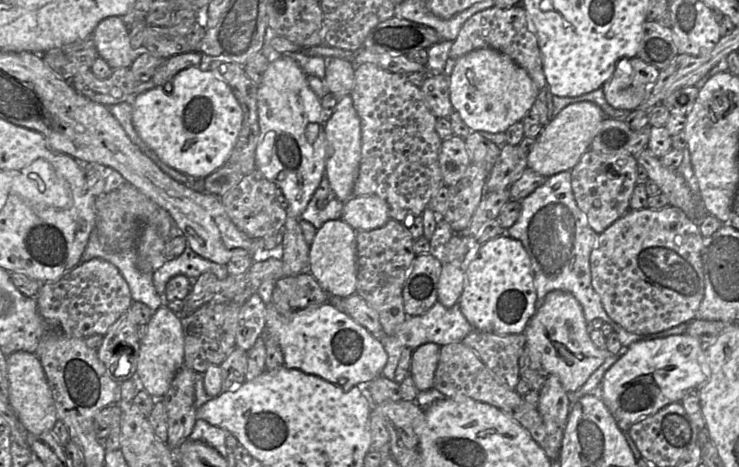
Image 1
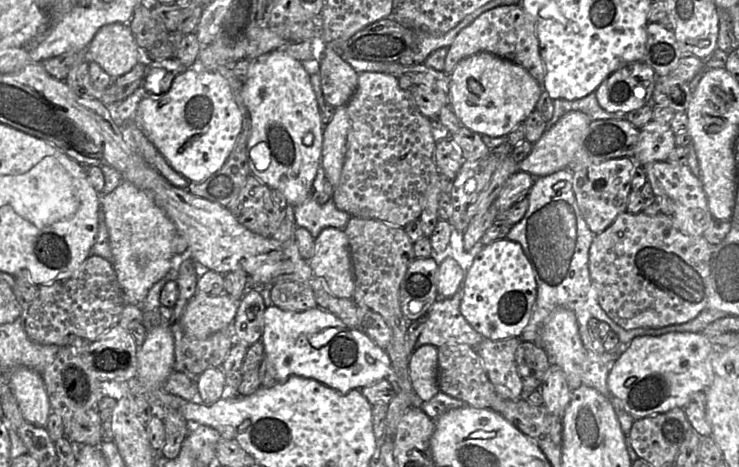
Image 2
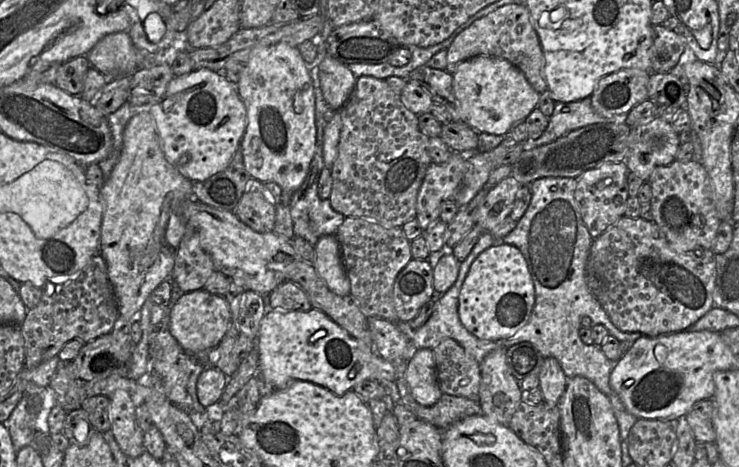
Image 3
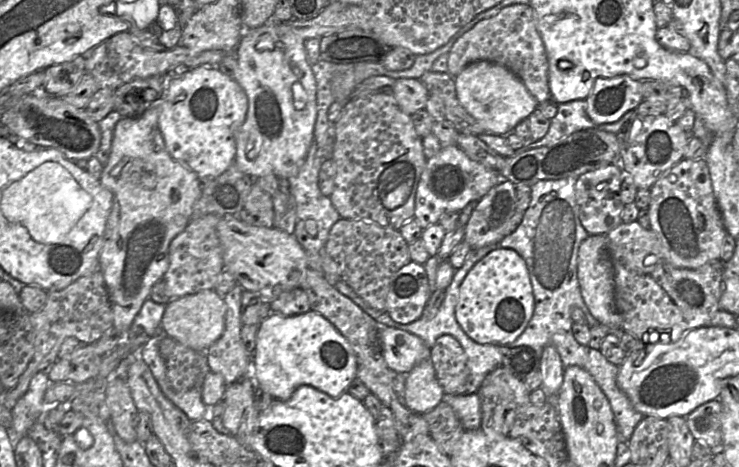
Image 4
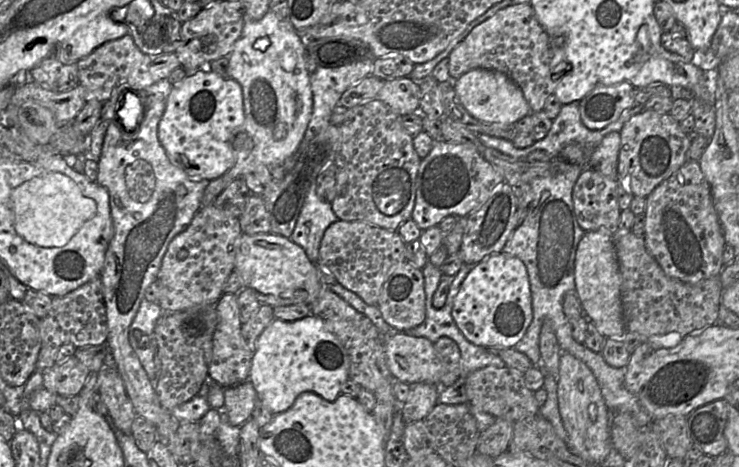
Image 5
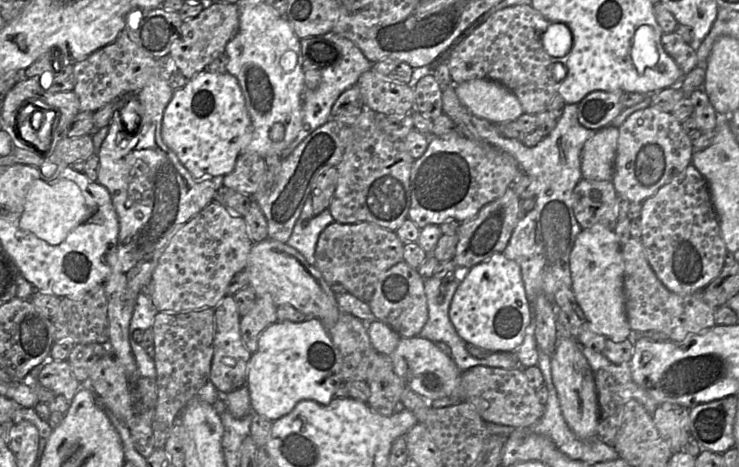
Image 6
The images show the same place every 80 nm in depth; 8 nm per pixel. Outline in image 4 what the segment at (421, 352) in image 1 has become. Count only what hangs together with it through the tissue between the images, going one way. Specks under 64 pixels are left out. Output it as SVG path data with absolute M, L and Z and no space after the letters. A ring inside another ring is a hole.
M430 358L417 364L407 374L403 402L410 411L425 414L442 402L444 394Z

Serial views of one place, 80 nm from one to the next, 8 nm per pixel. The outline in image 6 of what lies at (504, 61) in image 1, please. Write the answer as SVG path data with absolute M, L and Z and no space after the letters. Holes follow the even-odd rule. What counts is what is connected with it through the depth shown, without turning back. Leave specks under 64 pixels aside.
M474 79L457 84L455 90L471 114L491 123L514 121L524 113L518 98L496 81Z

